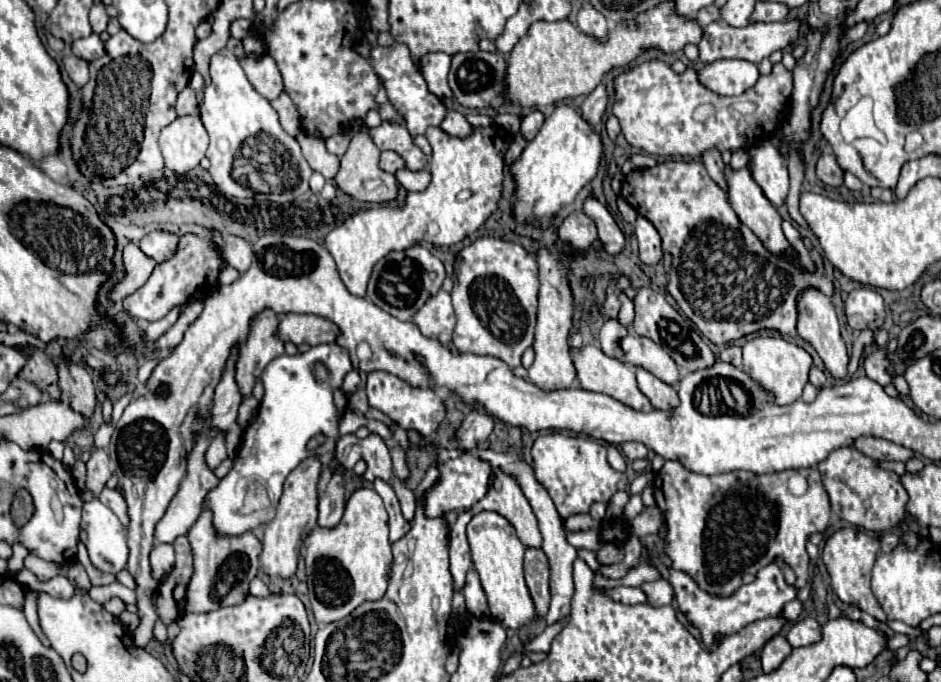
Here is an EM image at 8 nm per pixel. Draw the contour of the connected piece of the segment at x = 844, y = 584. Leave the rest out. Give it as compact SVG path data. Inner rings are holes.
M844 528L844 530L838 530L834 536L828 538L826 546L824 546L824 552L822 552L822 560L826 564L826 570L830 574L830 580L832 580L832 590L838 594L838 598L844 602L844 604L854 604L858 606L860 610L868 612L870 616L874 616L876 620L888 624L894 632L902 632L902 634L908 634L910 638L918 638L922 636L924 632L920 628L912 628L912 626L906 626L904 622L890 622L884 614L884 610L878 606L878 600L874 598L874 592L870 590L870 574L872 574L872 566L876 562L880 554L880 540L878 538L872 538L872 536L866 536L862 532L856 532L852 528Z

